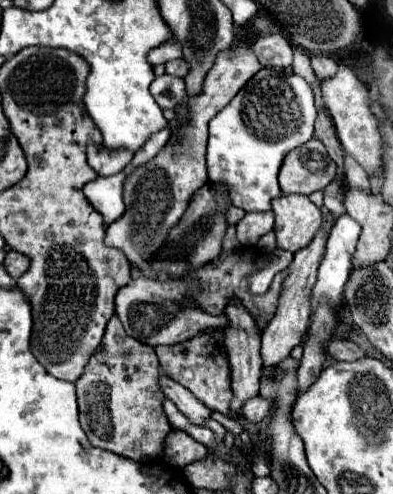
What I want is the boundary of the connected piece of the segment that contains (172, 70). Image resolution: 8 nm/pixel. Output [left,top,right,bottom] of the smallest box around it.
[164,58,188,78]

